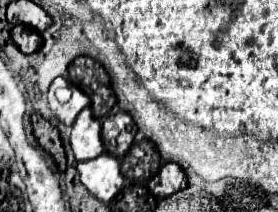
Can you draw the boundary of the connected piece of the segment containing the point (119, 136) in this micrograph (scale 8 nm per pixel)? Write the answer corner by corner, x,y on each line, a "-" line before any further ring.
124,111
108,117
102,125
104,147
108,153
112,153
116,157
122,157
128,153
128,149
134,143
134,135
136,135
136,123

